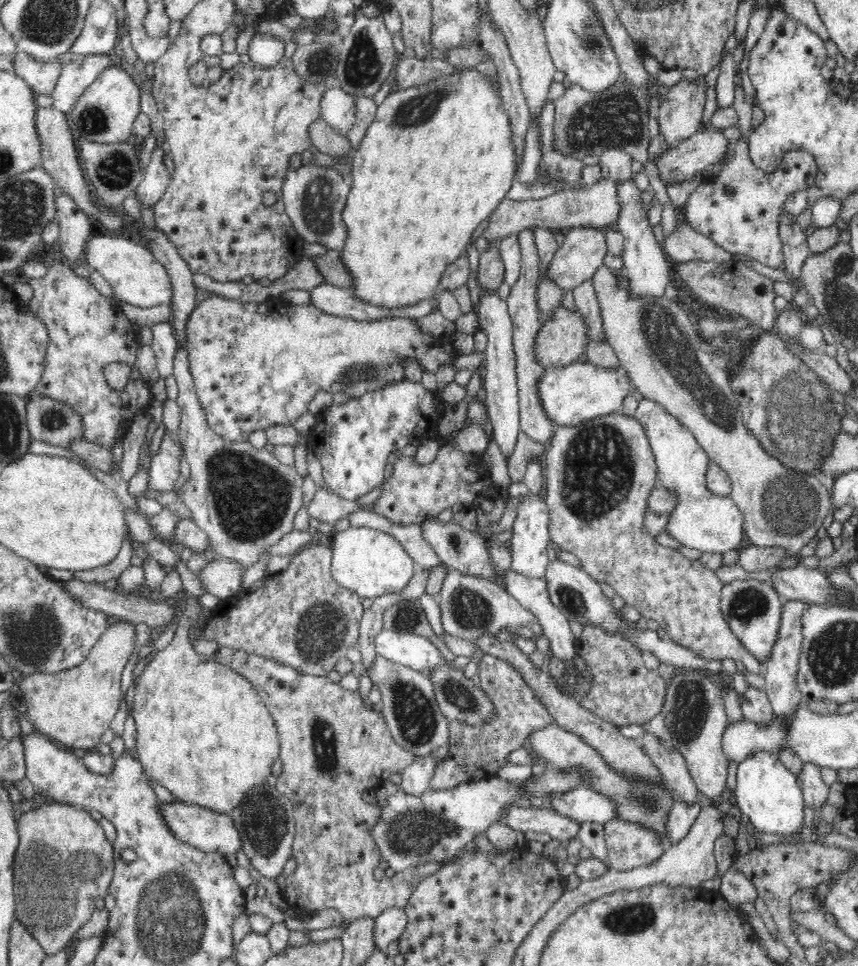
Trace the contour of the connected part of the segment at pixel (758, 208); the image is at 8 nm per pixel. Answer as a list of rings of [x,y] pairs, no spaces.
[[[747,138],[739,139],[735,146],[730,160],[722,162],[719,174],[706,178],[682,206],[687,223],[733,255],[745,254],[770,268],[778,268],[784,262],[779,230],[781,210],[792,194],[814,186],[818,165],[810,153],[798,148],[784,154],[778,170],[767,175],[752,163]]]

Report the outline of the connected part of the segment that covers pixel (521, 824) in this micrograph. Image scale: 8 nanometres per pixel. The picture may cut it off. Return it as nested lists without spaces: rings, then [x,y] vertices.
[[[514,802],[506,808],[500,822],[513,830],[525,833],[527,830],[550,834],[554,840],[566,842],[578,837],[580,823],[572,818],[560,815],[550,806],[538,809],[534,806],[519,806]]]

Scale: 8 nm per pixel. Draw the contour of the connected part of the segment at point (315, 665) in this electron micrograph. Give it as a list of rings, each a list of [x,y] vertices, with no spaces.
[[[322,538],[317,544],[306,543],[291,558],[286,570],[266,575],[246,592],[220,600],[206,620],[202,636],[222,647],[266,656],[266,659],[273,659],[296,670],[327,677],[336,663],[346,657],[348,649],[358,647],[360,620],[363,615],[361,596],[340,586],[332,577],[332,555],[329,543]]]

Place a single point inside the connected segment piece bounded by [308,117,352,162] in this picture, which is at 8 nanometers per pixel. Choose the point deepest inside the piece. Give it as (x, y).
(326, 139)

